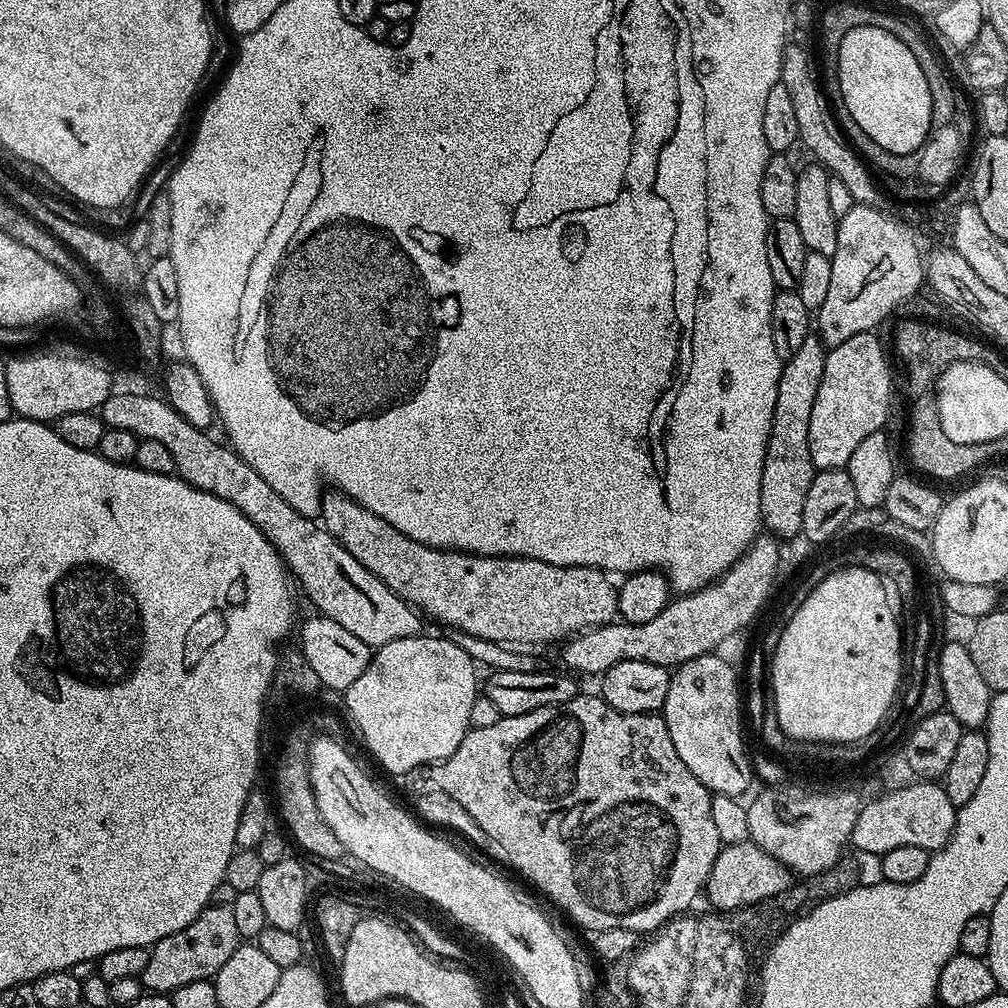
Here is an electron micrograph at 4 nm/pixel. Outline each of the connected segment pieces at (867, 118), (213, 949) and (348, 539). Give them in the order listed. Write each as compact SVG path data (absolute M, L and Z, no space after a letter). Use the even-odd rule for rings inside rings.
M869 24L858 26L846 33L838 41L836 52L836 76L840 79L840 96L842 107L850 110L850 118L862 126L862 130L882 152L892 152L895 156L905 156L918 146L928 136L932 121L932 91L926 82L926 74L922 74L920 60L910 54L904 42L894 34Z
M213 902L202 910L202 914L198 914L198 918L194 918L194 922L190 922L190 926L178 930L178 934L170 934L157 944L151 945L148 953L148 965L140 975L140 983L149 993L171 994L178 990L178 986L186 986L186 982L212 980L218 974L218 970L222 970L222 966L226 966L226 958L230 958L230 954L234 954L234 950L240 947L241 943L242 937L238 934L238 922L234 922L234 910L231 903Z
M339 490L329 491L321 499L319 515L324 516L322 524L328 533L350 555L358 558L358 562L362 562L362 566L366 566L374 578L390 586L394 594L398 594L425 617L433 616L457 632L505 646L552 644L555 640L567 641L587 629L599 628L617 619L617 585L612 585L608 581L611 579L599 568L554 566L550 562L538 562L525 556L473 556L471 552L431 548L422 542L414 542L414 538L406 538L406 534L394 530L390 522L378 518Z

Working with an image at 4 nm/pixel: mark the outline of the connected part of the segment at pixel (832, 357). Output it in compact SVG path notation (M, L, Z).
M875 331L854 334L842 346L828 348L826 366L822 370L822 386L814 398L814 411L810 414L810 458L813 469L825 472L831 468L847 469L850 454L868 435L881 431L888 420L888 407L892 404L892 372L888 369L888 356L880 345Z

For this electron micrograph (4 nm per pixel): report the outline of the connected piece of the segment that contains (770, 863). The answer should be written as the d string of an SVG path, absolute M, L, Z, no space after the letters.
M747 839L721 847L708 875L706 896L708 892L708 900L712 903L710 905L713 909L728 912L736 908L748 908L760 904L792 888L793 884L793 873L781 860L766 854L764 848L758 847L751 839Z

